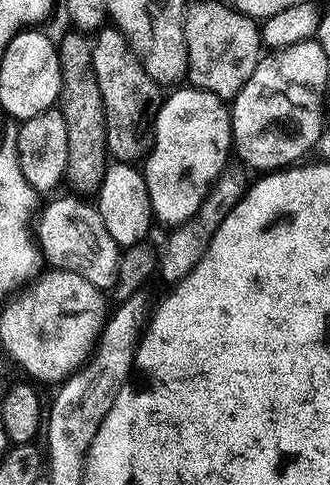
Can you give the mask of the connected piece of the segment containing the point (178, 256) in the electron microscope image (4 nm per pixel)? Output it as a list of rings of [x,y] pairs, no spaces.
[[[233,167],[227,168],[215,181],[209,196],[206,197],[205,203],[193,220],[186,221],[182,226],[167,232],[170,234],[167,235],[166,242],[163,243],[162,249],[157,250],[158,267],[156,270],[157,276],[159,278],[162,276],[167,281],[167,286],[173,287],[184,280],[192,271],[192,267],[196,267],[196,263],[204,259],[204,251],[208,251],[208,243],[212,235],[216,235],[216,227],[224,223],[228,211],[241,199],[247,188],[248,181],[245,181]]]

